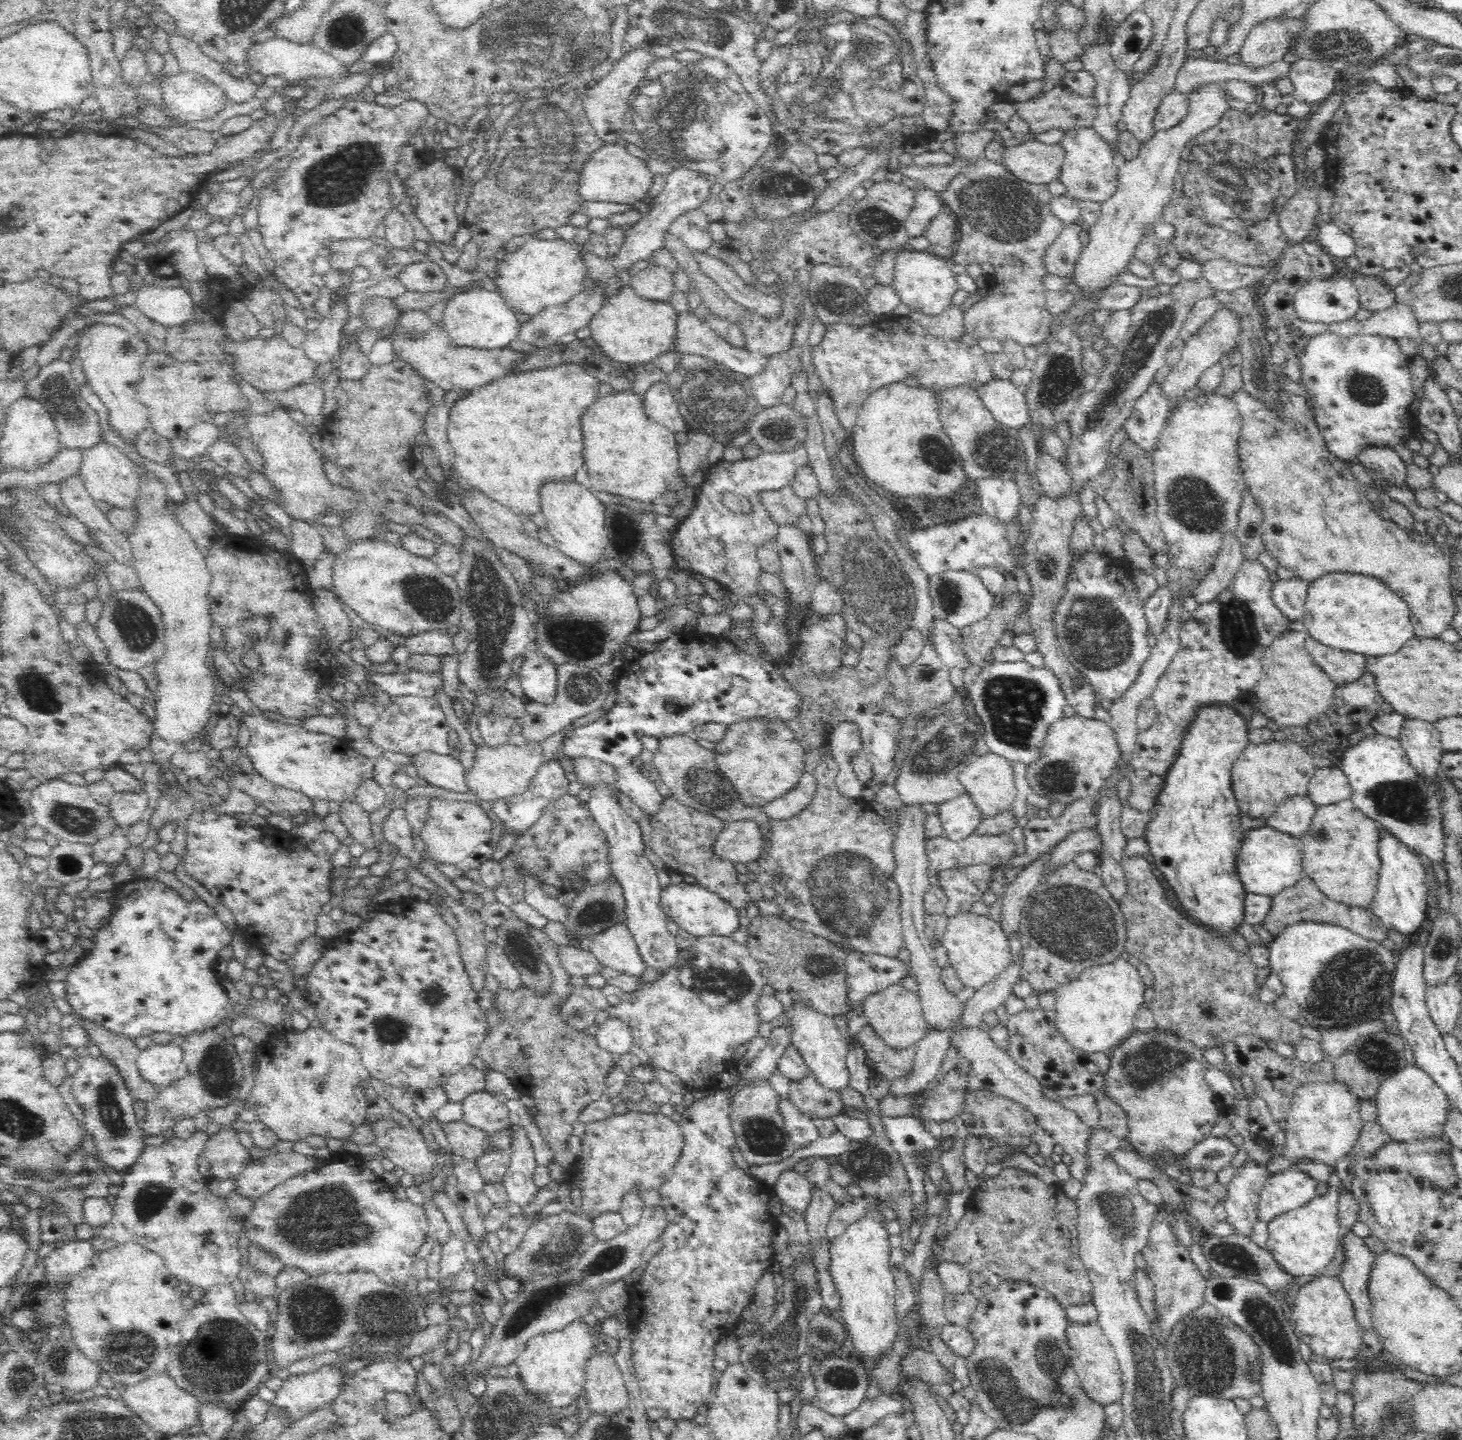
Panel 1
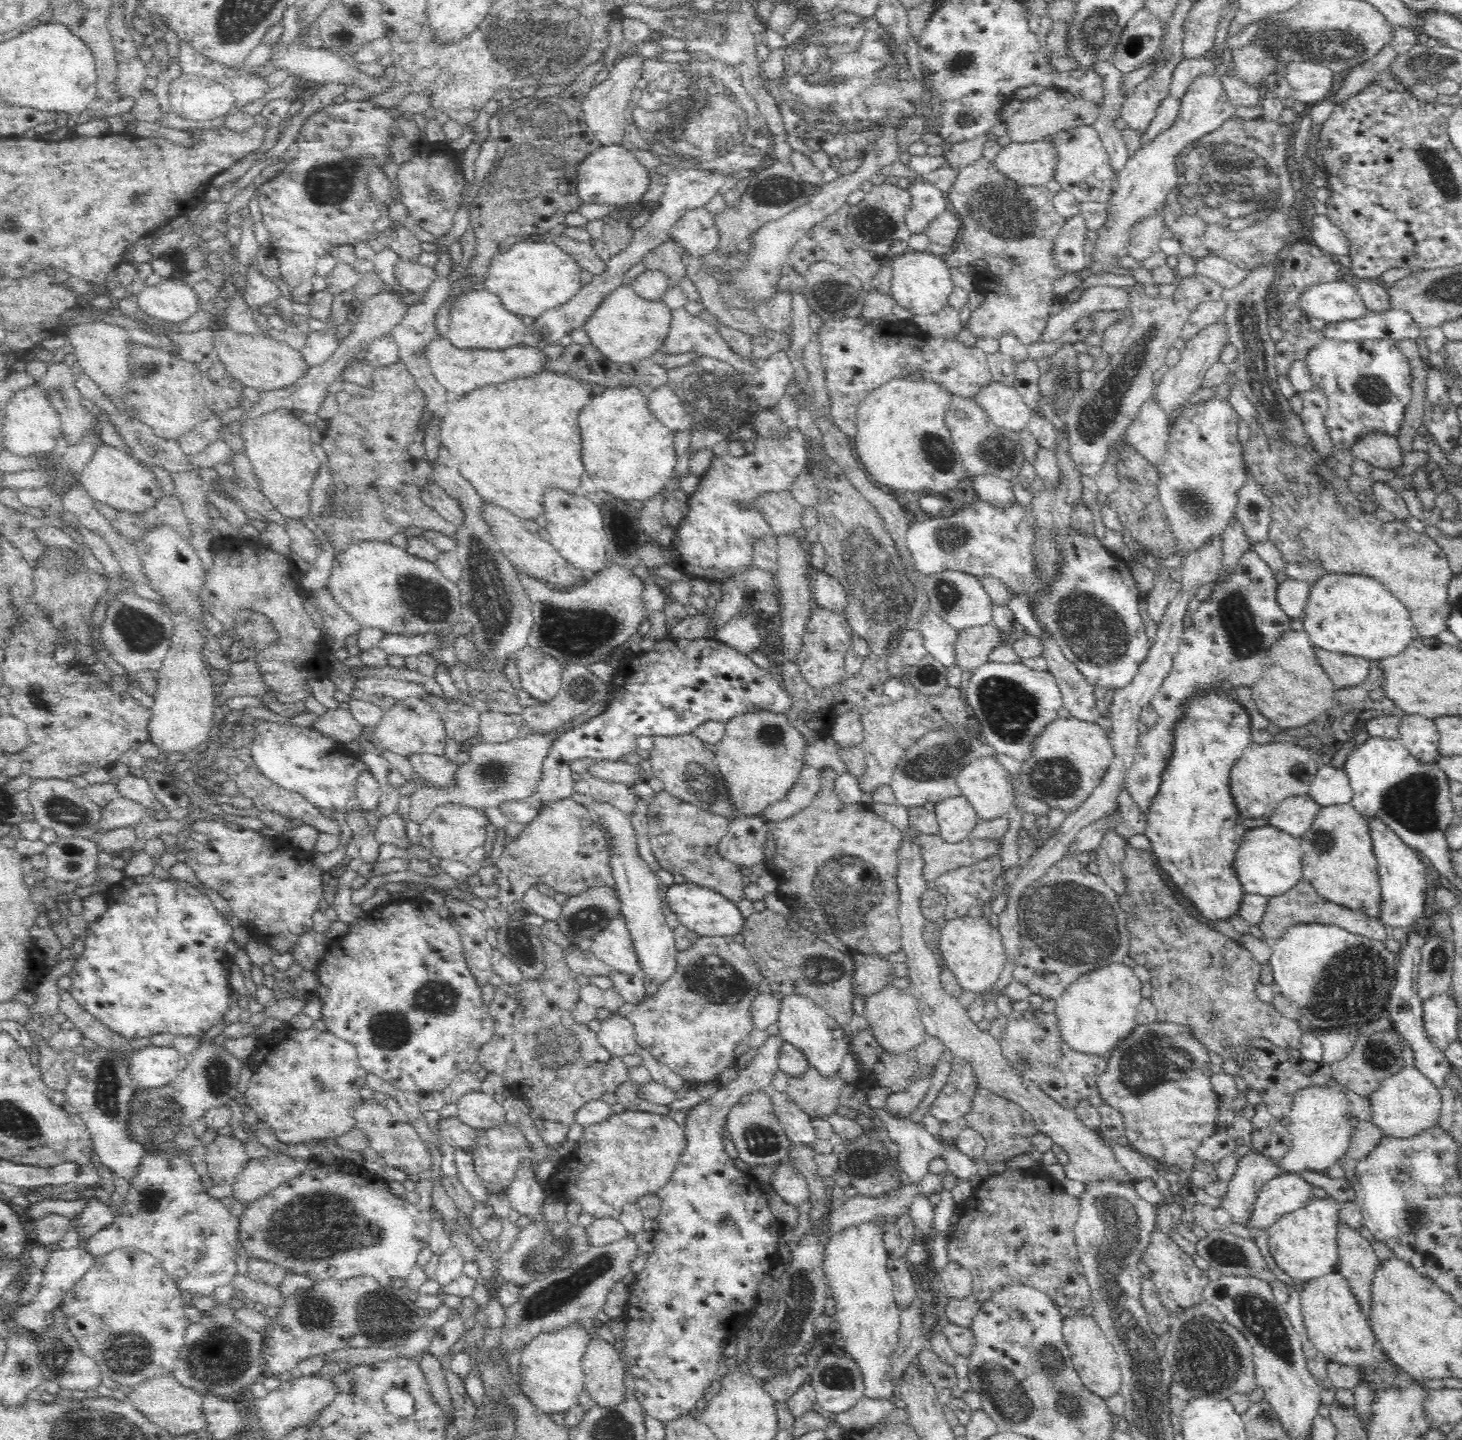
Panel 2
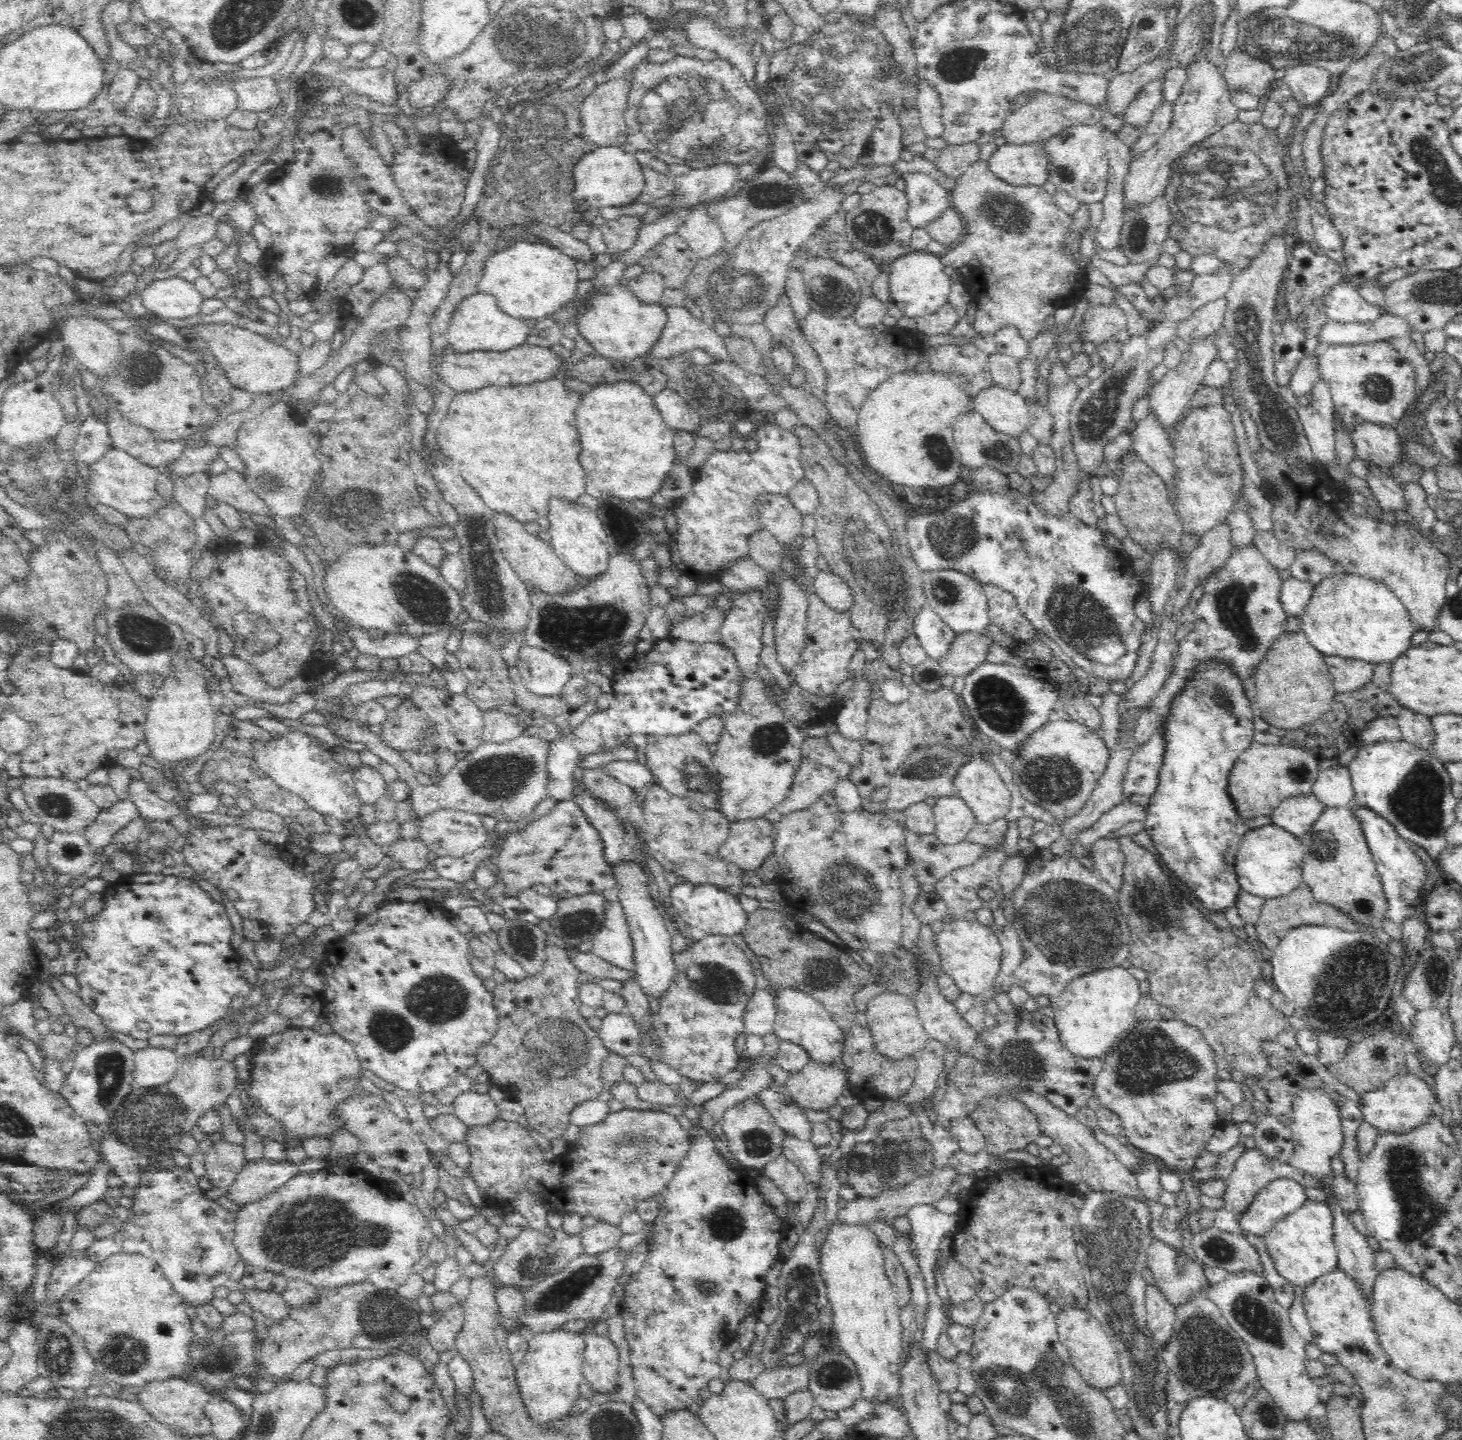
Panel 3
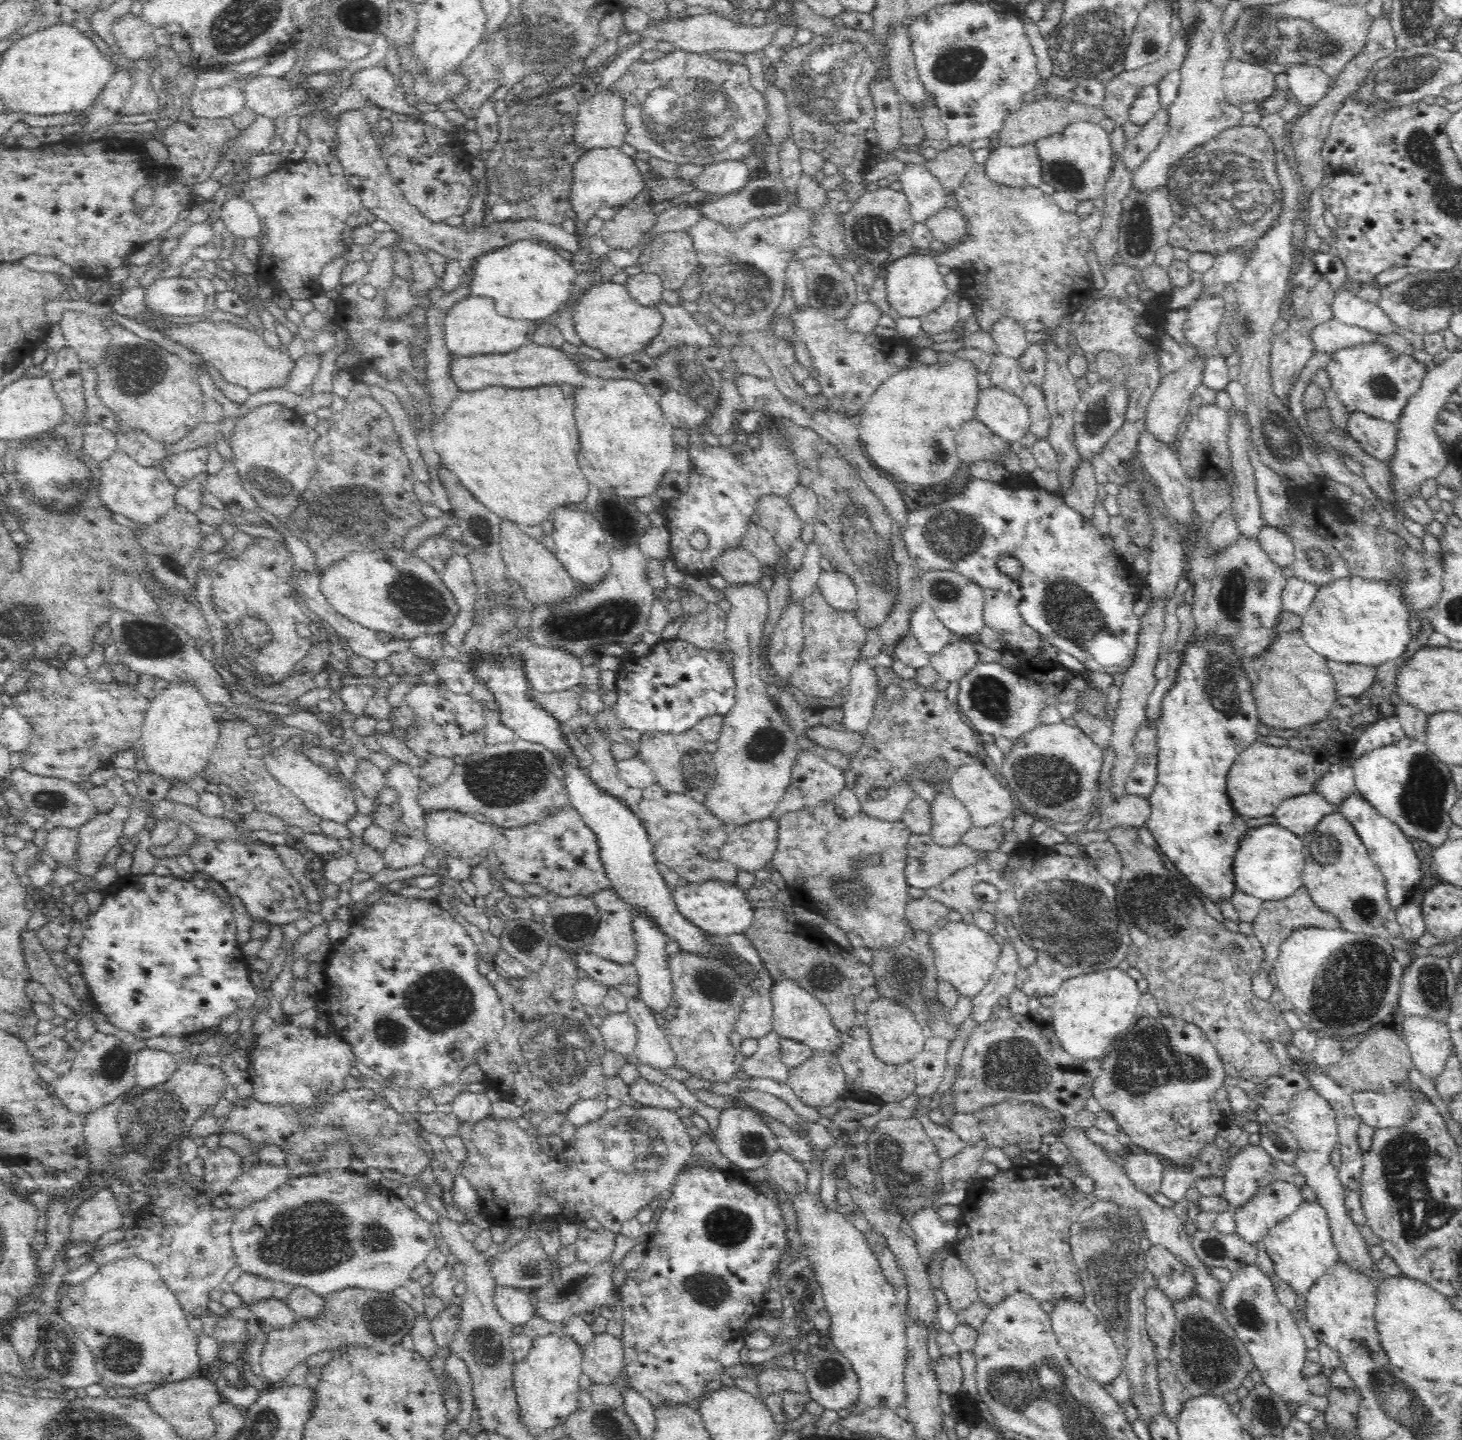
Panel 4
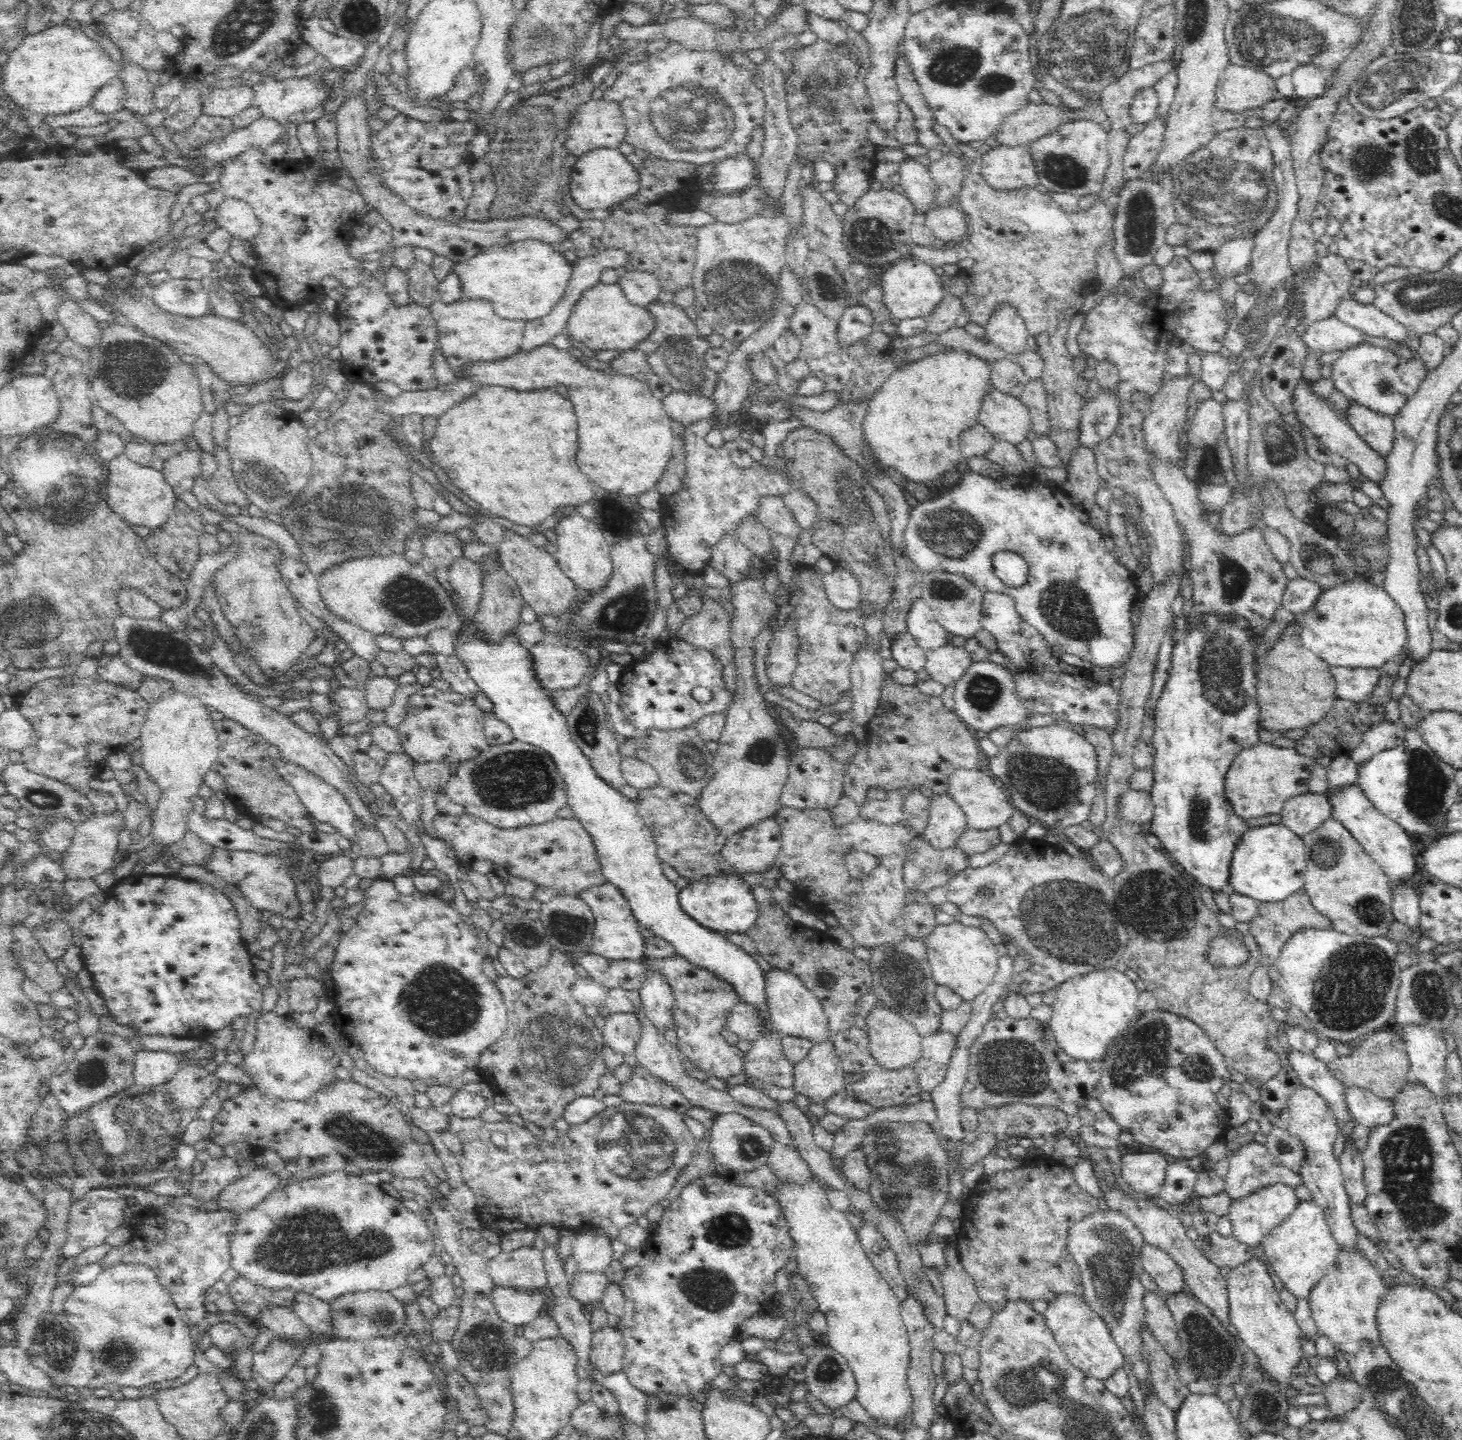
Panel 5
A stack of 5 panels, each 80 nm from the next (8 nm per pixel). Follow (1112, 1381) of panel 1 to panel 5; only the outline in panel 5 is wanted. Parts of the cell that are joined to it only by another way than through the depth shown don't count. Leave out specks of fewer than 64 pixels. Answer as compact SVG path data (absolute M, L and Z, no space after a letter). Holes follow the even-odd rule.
M1072 1294L1056 1297L1054 1301L1048 1302L1043 1316L1069 1362L1089 1379L1108 1380L1118 1368L1124 1366L1124 1355L1114 1343L1108 1326L1086 1305L1083 1297L1074 1297Z

